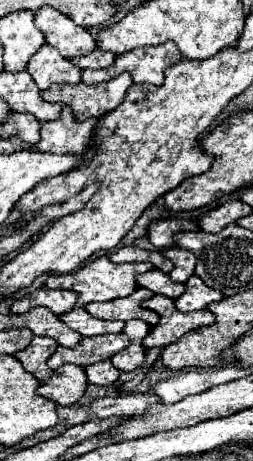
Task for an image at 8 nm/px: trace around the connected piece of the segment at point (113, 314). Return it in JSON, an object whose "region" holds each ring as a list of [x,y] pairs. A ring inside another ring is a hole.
{"region":[[[138,287],[132,295],[122,297],[122,299],[112,299],[112,301],[104,301],[104,303],[88,303],[86,311],[98,319],[106,319],[106,321],[130,321],[130,319],[142,319],[148,325],[156,325],[158,323],[158,315],[150,309],[142,309],[140,301],[150,299],[154,293]]]}

